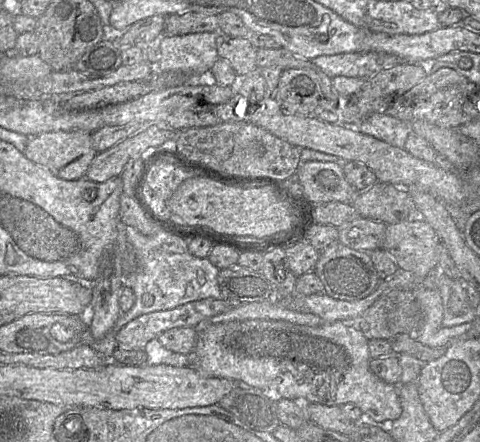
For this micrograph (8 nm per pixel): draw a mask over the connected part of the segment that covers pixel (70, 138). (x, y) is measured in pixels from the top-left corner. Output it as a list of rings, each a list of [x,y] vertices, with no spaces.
[[[72,130],[29,137],[24,154],[59,178],[77,180],[86,175],[97,152],[92,146],[91,133]]]

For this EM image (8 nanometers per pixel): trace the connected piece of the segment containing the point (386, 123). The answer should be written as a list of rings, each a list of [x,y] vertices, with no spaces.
[[[385,112],[374,113],[365,118],[356,128],[387,144],[404,149],[407,137],[412,132],[411,123],[403,122]]]

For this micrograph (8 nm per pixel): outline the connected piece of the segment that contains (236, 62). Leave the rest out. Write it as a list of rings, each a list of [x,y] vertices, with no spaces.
[[[219,33],[216,46],[219,57],[227,60],[241,77],[259,70],[256,62],[257,48],[247,38],[235,38]]]

